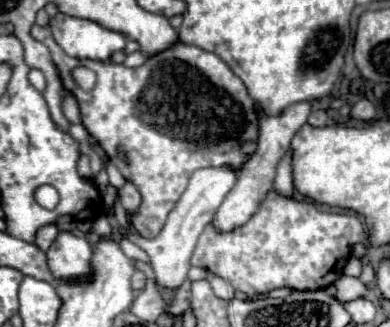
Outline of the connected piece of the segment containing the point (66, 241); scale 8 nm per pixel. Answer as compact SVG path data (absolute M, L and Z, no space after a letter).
M62 230L58 238L52 242L52 246L46 252L48 256L48 268L56 278L80 278L90 276L90 258L92 258L92 246L86 238L74 236L72 232Z

